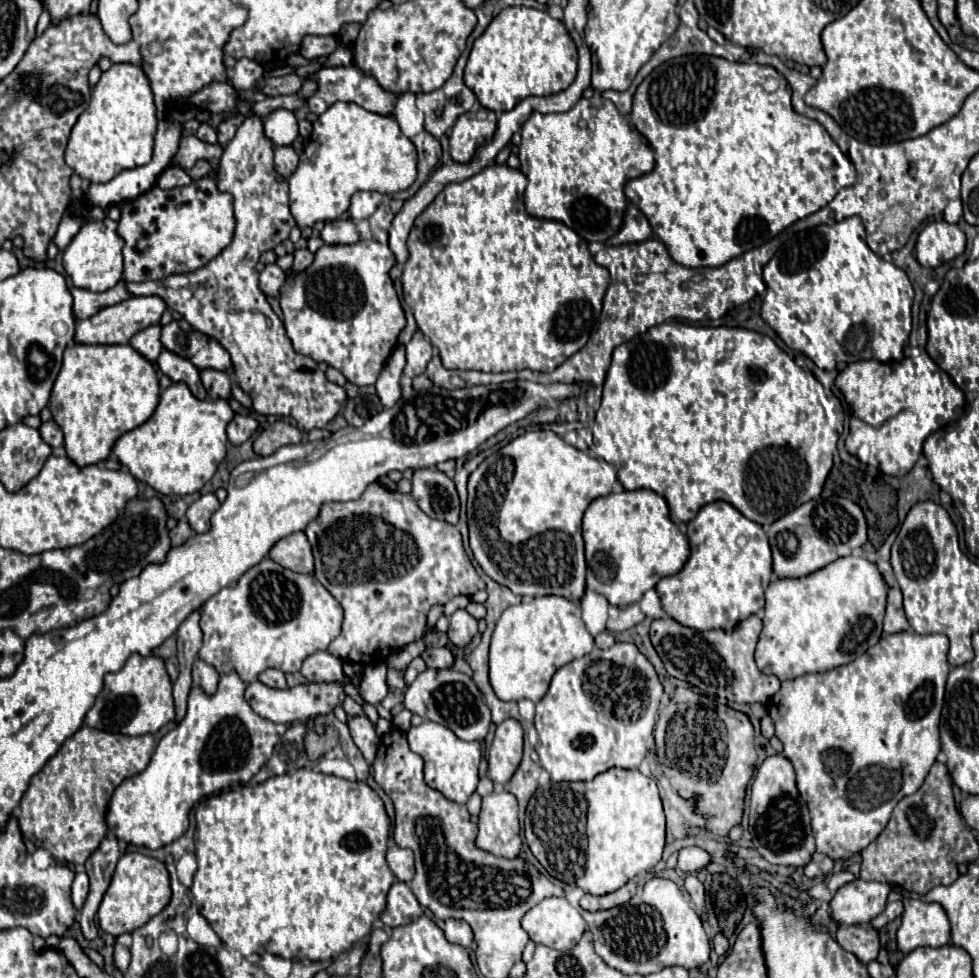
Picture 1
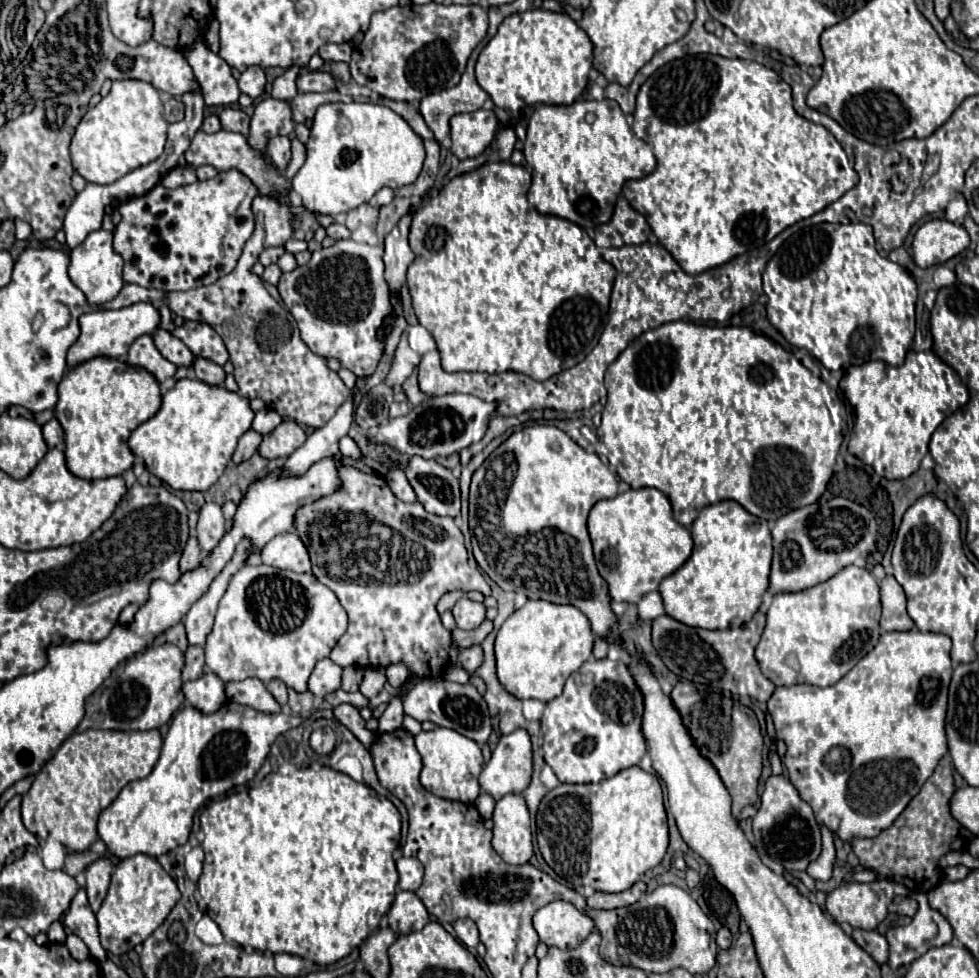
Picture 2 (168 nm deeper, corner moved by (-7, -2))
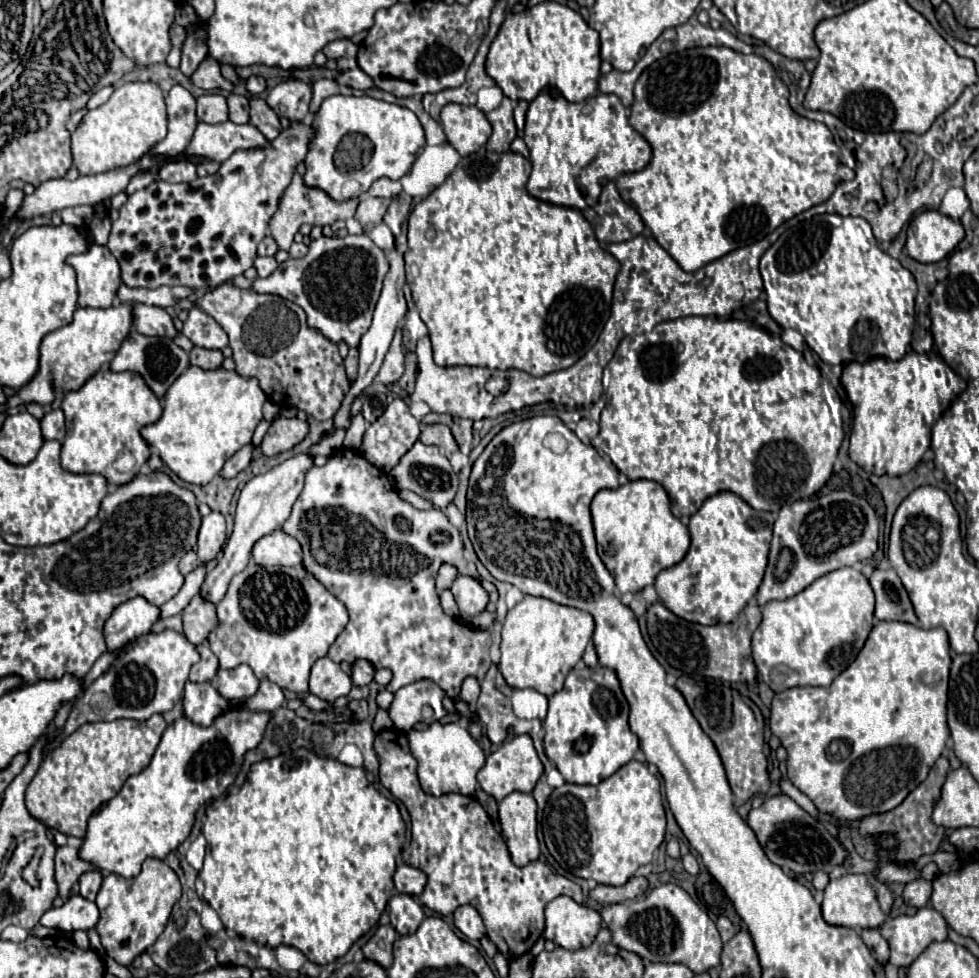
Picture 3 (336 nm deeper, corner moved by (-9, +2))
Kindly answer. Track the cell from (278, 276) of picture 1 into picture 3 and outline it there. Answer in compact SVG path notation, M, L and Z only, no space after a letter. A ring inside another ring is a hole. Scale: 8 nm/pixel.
M257 256L253 266L255 266L259 278L267 278L277 268L277 260L275 258L269 258L269 256Z

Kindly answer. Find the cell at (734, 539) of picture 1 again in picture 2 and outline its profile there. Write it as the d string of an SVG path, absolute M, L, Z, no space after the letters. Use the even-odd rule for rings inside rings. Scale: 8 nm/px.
M723 500L703 508L693 522L691 536L695 540L691 558L671 576L667 576L659 584L659 594L665 604L665 612L693 628L707 628L707 630L727 630L739 628L759 610L763 602L763 594L769 588L769 572L771 572L771 532L767 520L749 514L741 504L733 500Z

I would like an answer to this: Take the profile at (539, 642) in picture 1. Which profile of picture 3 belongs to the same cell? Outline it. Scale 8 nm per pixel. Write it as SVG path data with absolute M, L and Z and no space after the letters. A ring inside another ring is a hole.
M525 596L507 612L501 632L499 670L511 688L533 688L551 696L563 688L565 676L581 660L593 636L593 616L579 608L563 606L547 598Z

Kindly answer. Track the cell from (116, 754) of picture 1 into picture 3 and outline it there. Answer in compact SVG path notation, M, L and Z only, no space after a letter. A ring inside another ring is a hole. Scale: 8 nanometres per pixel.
M153 714L143 722L113 720L83 724L43 758L25 792L27 810L45 826L67 836L83 838L89 816L101 804L111 800L129 776L139 774L149 764L165 726L167 724L161 714Z

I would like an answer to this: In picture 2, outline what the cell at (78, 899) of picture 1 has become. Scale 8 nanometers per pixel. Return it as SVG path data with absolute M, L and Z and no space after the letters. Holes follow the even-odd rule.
M81 888L73 902L71 902L71 908L67 910L65 914L65 926L69 928L69 932L77 934L91 950L93 958L103 962L107 956L105 956L105 950L103 946L99 944L99 934L97 934L97 920L95 920L95 914L91 912L89 904L87 904L87 894L85 894L85 888Z

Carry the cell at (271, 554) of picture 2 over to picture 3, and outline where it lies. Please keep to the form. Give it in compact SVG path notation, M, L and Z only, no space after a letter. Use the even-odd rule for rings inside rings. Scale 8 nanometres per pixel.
M275 530L257 540L251 556L261 566L297 566L303 560L299 542L283 530Z

